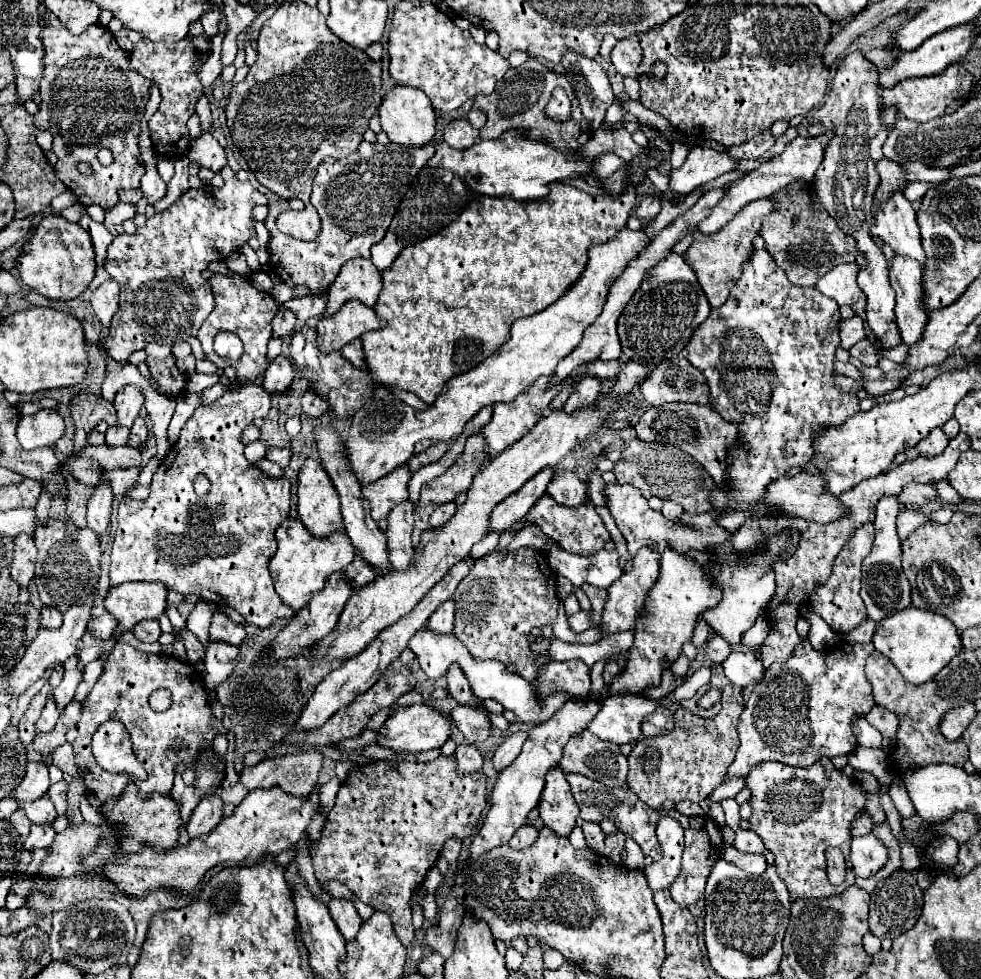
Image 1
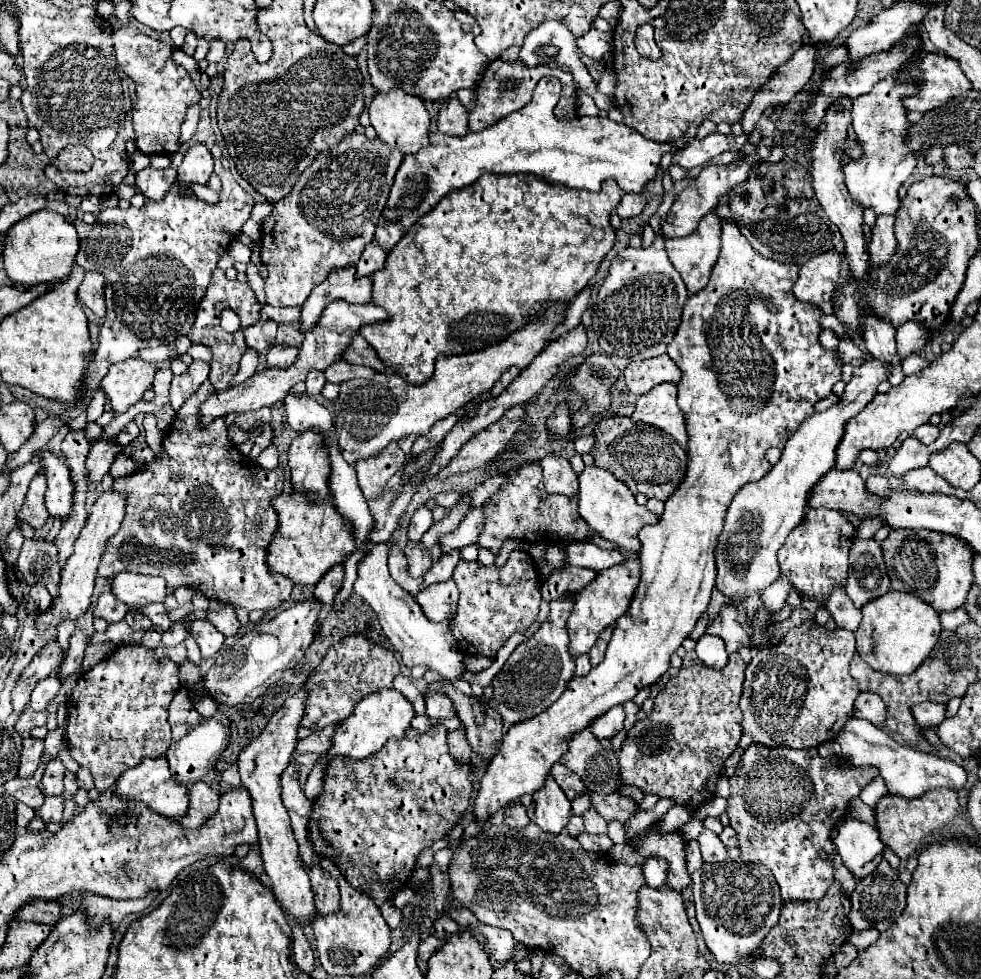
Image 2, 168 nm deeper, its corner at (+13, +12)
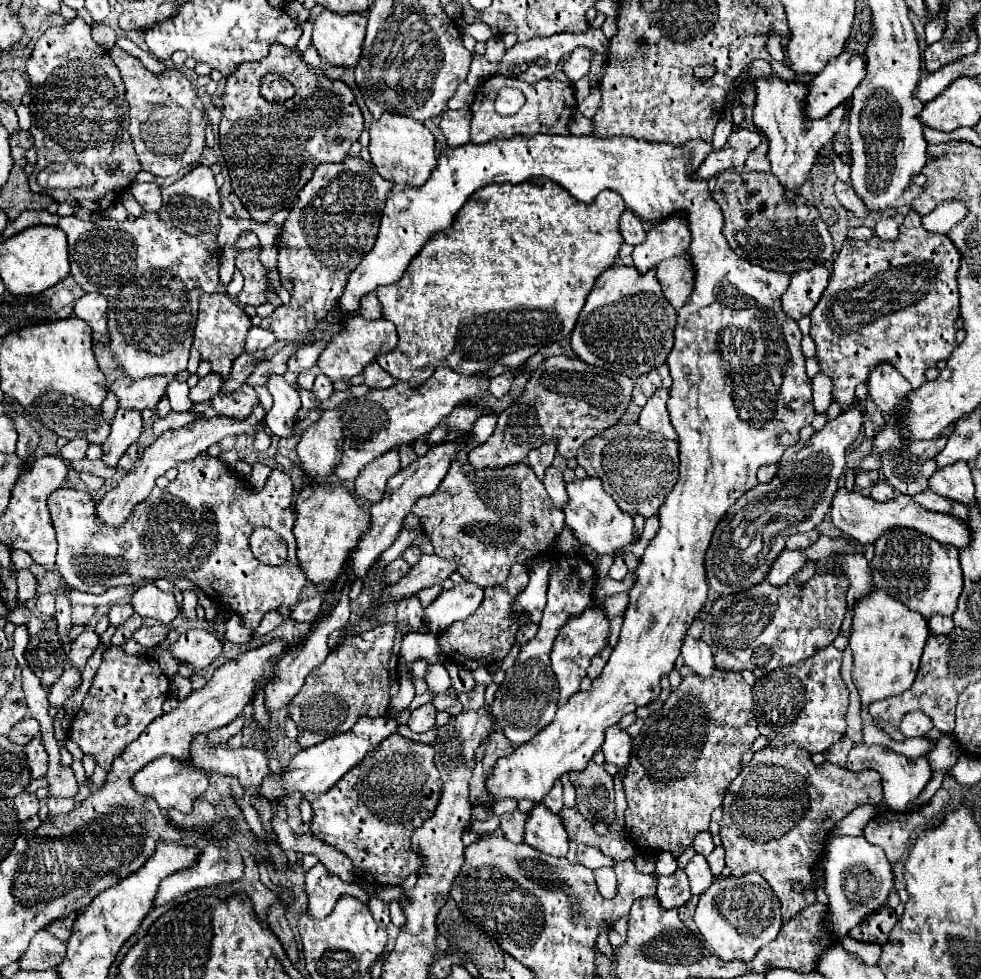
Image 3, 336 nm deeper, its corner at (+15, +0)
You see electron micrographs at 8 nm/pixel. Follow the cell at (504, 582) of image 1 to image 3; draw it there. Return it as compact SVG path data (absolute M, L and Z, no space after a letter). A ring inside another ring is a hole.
M514 564L512 570L510 570L510 576L508 580L502 584L502 586L494 586L494 588L486 588L484 592L484 600L482 604L478 606L478 610L468 616L464 622L456 622L452 626L448 626L440 636L438 636L438 644L440 644L440 650L456 664L464 666L466 670L474 670L478 666L484 666L488 668L492 662L496 660L502 660L512 644L514 644L514 634L518 632L520 628L520 620L516 622L514 620L514 614L512 614L512 602L514 602L514 596L524 590L528 584L528 572L522 564Z

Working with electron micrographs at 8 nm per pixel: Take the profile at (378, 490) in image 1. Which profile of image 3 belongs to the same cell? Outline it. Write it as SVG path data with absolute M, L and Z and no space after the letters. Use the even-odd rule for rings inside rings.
M388 450L380 460L372 460L372 464L366 464L356 478L356 496L368 502L380 500L384 496L384 484L390 476L400 472L400 458L398 450Z

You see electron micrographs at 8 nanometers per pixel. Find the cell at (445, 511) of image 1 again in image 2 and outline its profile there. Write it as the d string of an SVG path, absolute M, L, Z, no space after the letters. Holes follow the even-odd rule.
M422 506L422 508L418 508L416 512L414 512L414 516L412 516L412 522L410 522L410 528L408 528L408 538L410 540L414 540L414 542L418 542L420 538L422 538L422 534L432 526L432 512L430 512L430 508L428 506Z

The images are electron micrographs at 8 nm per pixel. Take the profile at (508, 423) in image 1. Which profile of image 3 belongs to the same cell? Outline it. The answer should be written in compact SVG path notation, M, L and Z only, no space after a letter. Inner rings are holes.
M502 372L500 376L492 378L492 380L490 380L490 384L488 384L488 390L490 390L490 394L492 394L494 398L502 398L502 396L504 396L504 394L510 390L510 386L512 386L512 380L514 380L512 372Z

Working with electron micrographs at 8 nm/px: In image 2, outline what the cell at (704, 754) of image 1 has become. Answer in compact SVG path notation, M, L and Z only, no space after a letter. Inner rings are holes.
M730 654L730 662L726 668L722 670L714 670L714 668L708 668L708 666L690 666L690 668L682 668L678 672L676 678L672 678L660 692L658 696L654 698L654 710L644 718L644 720L638 720L630 730L628 730L628 736L622 744L622 750L620 750L620 756L618 756L618 762L620 762L620 780L624 782L624 786L638 786L640 790L644 790L646 794L658 794L660 798L674 798L678 804L682 806L690 806L692 810L700 808L706 800L714 798L716 794L716 782L720 778L720 772L722 772L722 766L724 766L724 760L736 750L736 744L742 736L742 712L738 708L738 700L740 700L740 694L742 694L742 682L744 682L744 660L740 658L740 654Z

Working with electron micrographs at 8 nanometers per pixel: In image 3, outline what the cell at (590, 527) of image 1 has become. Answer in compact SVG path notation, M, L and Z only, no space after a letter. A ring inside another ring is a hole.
M466 448L456 452L456 460L452 460L452 468L448 468L448 476L444 476L440 488L416 500L416 504L412 506L412 514L420 518L422 528L434 546L434 554L440 558L456 560L456 572L466 582L474 582L482 588L504 584L512 564L526 564L526 560L530 560L532 556L542 554L564 528L564 512L556 508L552 500L548 500L544 484L528 468L528 464L476 470L468 464Z

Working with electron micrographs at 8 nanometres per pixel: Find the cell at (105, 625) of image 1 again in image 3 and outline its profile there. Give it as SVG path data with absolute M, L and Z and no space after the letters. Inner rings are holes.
M116 604L116 606L112 606L112 608L108 610L108 618L110 618L110 622L112 622L114 626L124 624L132 614L134 614L134 612L132 612L132 606L130 606L130 604Z

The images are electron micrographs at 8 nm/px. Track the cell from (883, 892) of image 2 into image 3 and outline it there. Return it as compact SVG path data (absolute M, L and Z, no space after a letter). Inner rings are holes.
M882 906L878 912L874 912L872 916L868 916L860 926L852 928L848 932L850 938L858 940L858 942L876 942L876 944L884 944L888 940L890 930L896 926L898 916L894 910L890 910L888 906Z

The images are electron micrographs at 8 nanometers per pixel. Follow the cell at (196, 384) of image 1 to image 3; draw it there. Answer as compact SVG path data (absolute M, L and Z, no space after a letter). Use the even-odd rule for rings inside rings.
M172 380L168 384L168 392L166 392L168 400L170 400L170 406L174 412L190 412L194 408L194 404L190 402L188 398L188 384L186 382L180 382L180 380Z

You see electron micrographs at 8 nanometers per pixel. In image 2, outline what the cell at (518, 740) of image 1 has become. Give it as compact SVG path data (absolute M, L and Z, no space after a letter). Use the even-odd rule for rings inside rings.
M446 726L430 728L426 734L410 730L404 738L390 738L382 750L366 760L330 760L324 790L314 800L308 832L314 852L340 852L330 860L336 862L344 878L352 888L368 894L382 910L384 920L394 930L400 926L402 912L392 904L394 894L406 886L416 870L416 858L424 848L430 848L434 840L444 838L464 816L470 806L472 794L472 766L458 764L446 746Z

